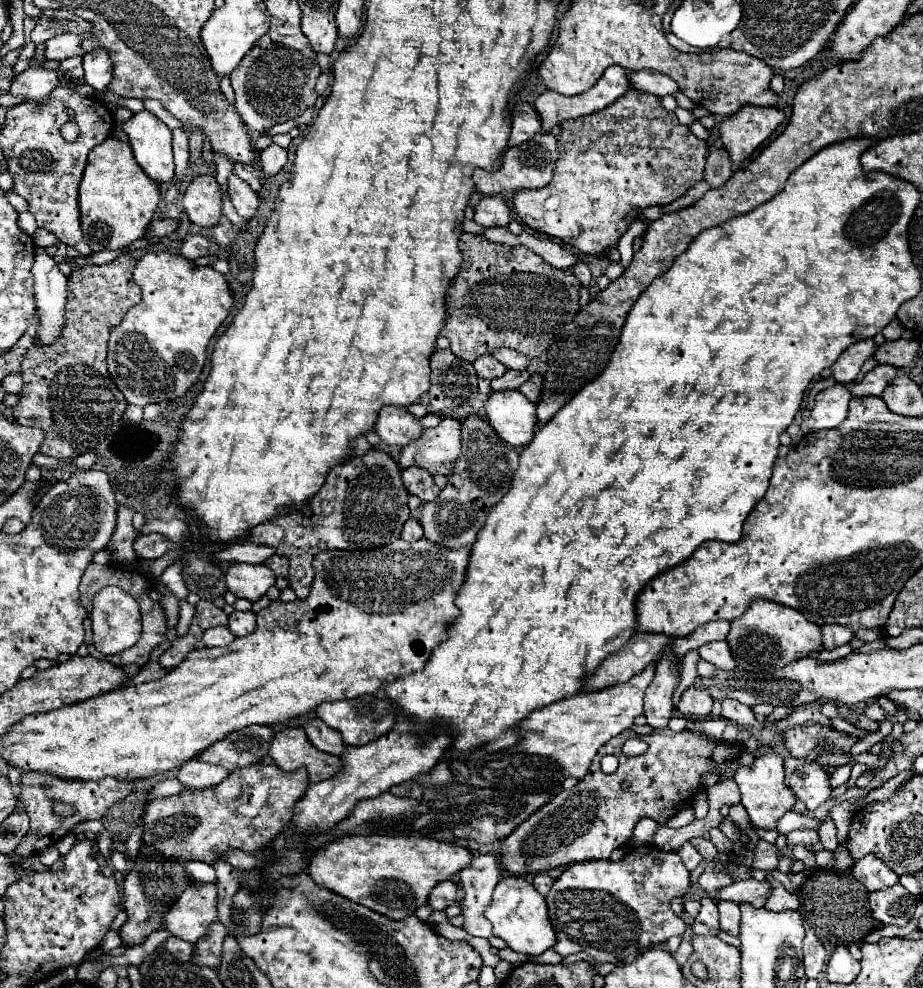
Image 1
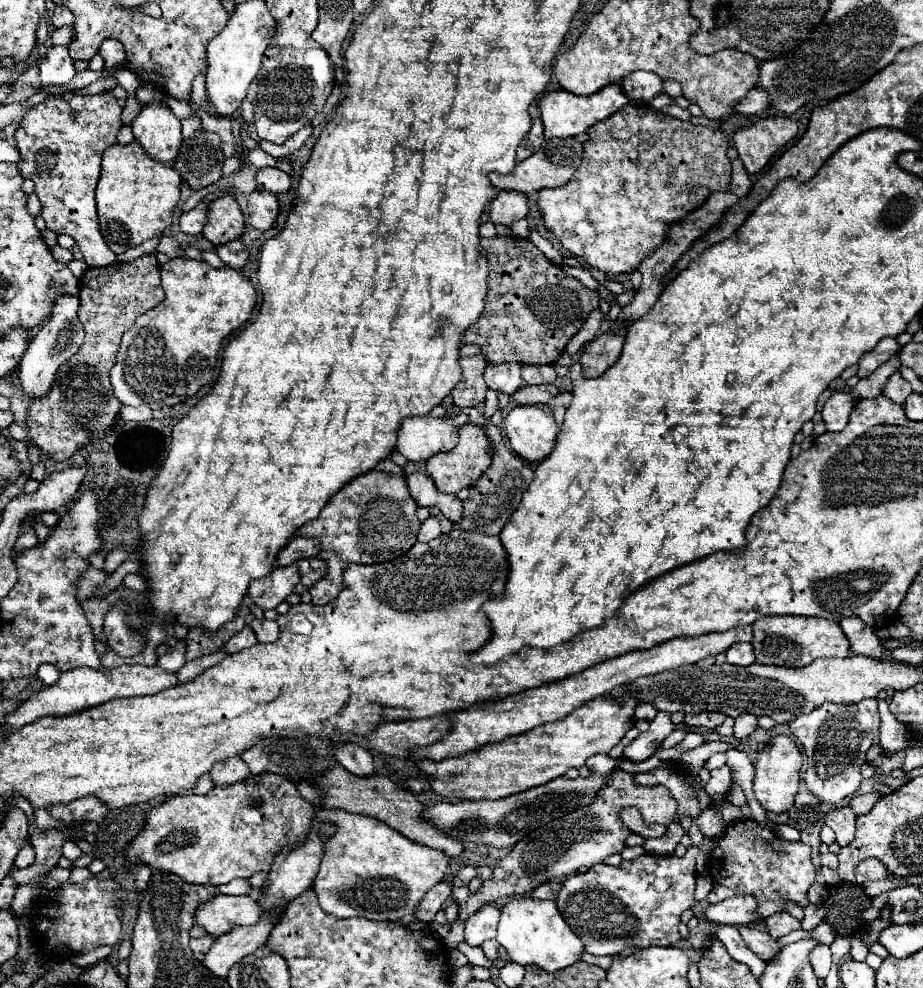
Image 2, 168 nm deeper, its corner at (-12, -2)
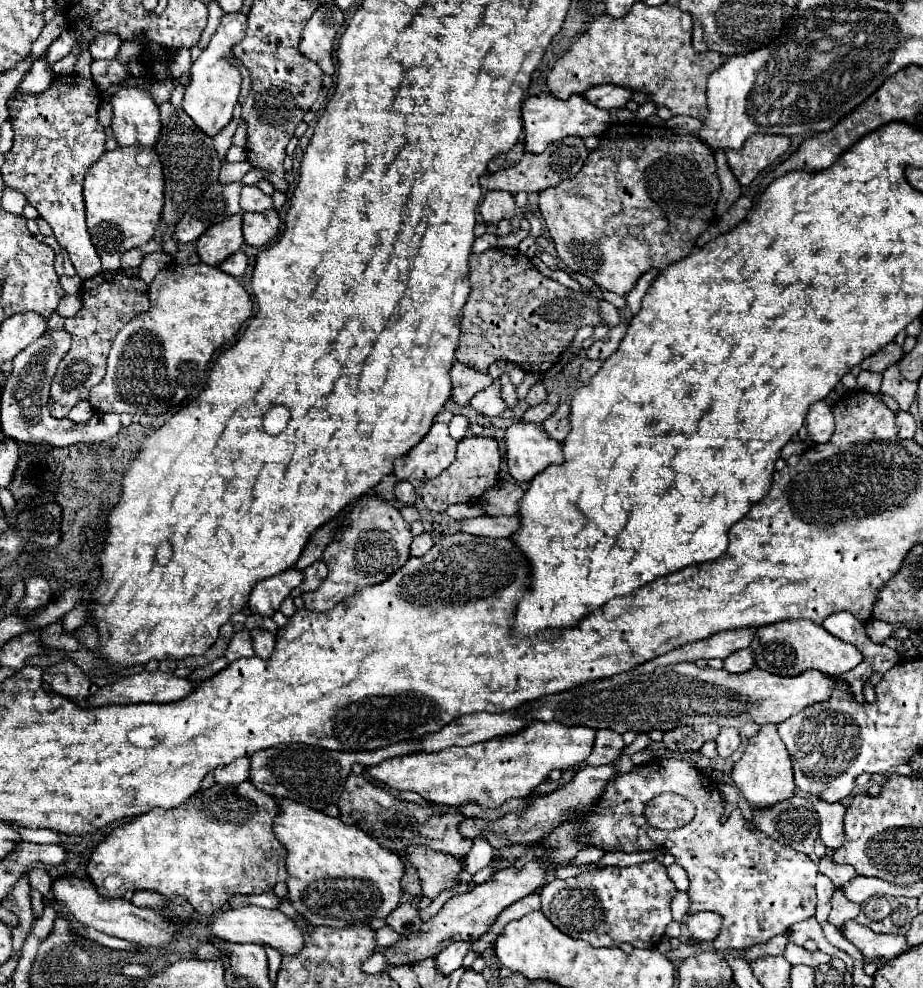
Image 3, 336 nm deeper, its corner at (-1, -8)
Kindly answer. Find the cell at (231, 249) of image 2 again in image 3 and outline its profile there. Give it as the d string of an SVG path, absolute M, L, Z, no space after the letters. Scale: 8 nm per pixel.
M237 251L229 259L225 259L219 269L229 273L229 275L233 275L233 277L241 277L245 273L245 269L247 269L247 255L245 255L245 251Z

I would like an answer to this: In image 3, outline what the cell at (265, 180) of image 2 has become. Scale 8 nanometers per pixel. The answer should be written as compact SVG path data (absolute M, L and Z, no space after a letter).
M245 185L241 189L241 209L243 211L253 211L253 213L263 213L273 207L273 201L269 195L265 195L259 187L249 187Z

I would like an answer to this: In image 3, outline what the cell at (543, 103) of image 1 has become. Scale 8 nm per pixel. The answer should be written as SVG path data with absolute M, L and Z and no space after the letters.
M539 93L533 97L527 97L521 105L521 119L523 119L523 131L525 131L525 151L527 153L543 153L543 149L557 139L577 135L577 137L589 137L589 135L603 135L611 127L609 111L597 109L589 101L585 101L581 95L573 95L567 101L561 101L553 97L551 93Z

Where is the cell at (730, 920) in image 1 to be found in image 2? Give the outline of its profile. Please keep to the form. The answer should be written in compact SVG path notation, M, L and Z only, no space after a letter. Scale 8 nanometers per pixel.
M740 925L738 927L742 939L746 941L746 945L756 953L760 955L764 961L772 959L772 955L776 955L776 951L780 951L780 947L776 945L776 941L758 925Z

